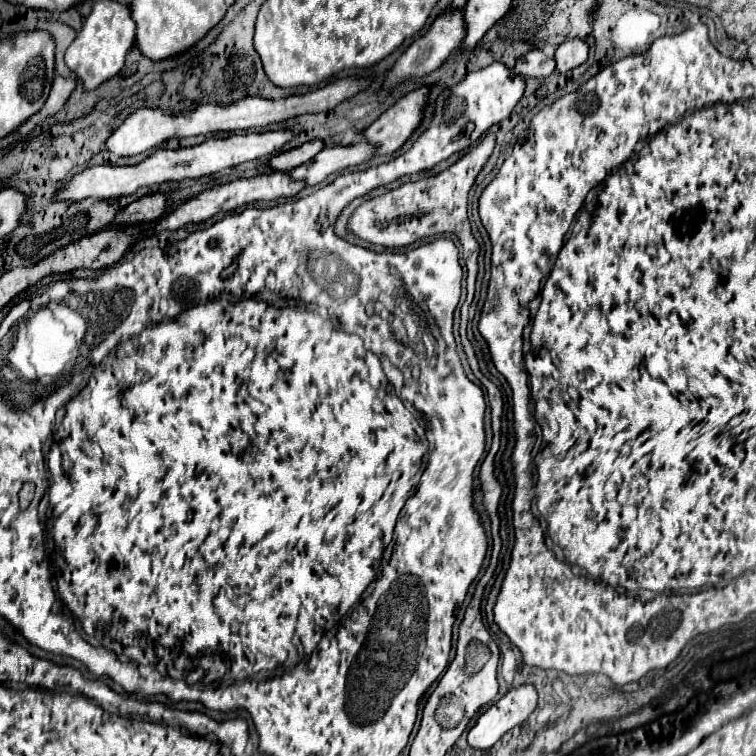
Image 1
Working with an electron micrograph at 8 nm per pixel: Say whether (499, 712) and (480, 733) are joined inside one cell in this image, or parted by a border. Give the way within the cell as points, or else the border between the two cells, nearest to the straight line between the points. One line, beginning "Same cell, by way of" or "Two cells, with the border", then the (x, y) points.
Same cell, by way of (487, 721)

